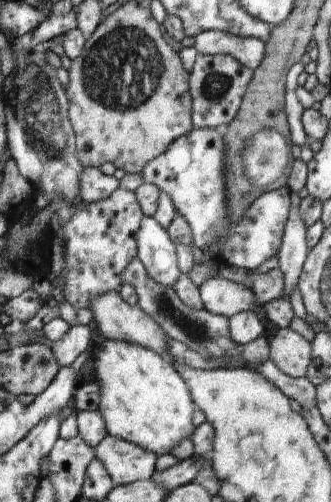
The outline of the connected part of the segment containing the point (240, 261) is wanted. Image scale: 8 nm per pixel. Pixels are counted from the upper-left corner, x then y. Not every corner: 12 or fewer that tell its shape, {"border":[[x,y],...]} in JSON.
{"border":[[194,127],[142,169],[223,266],[278,255],[291,191],[233,226],[222,128]]}

